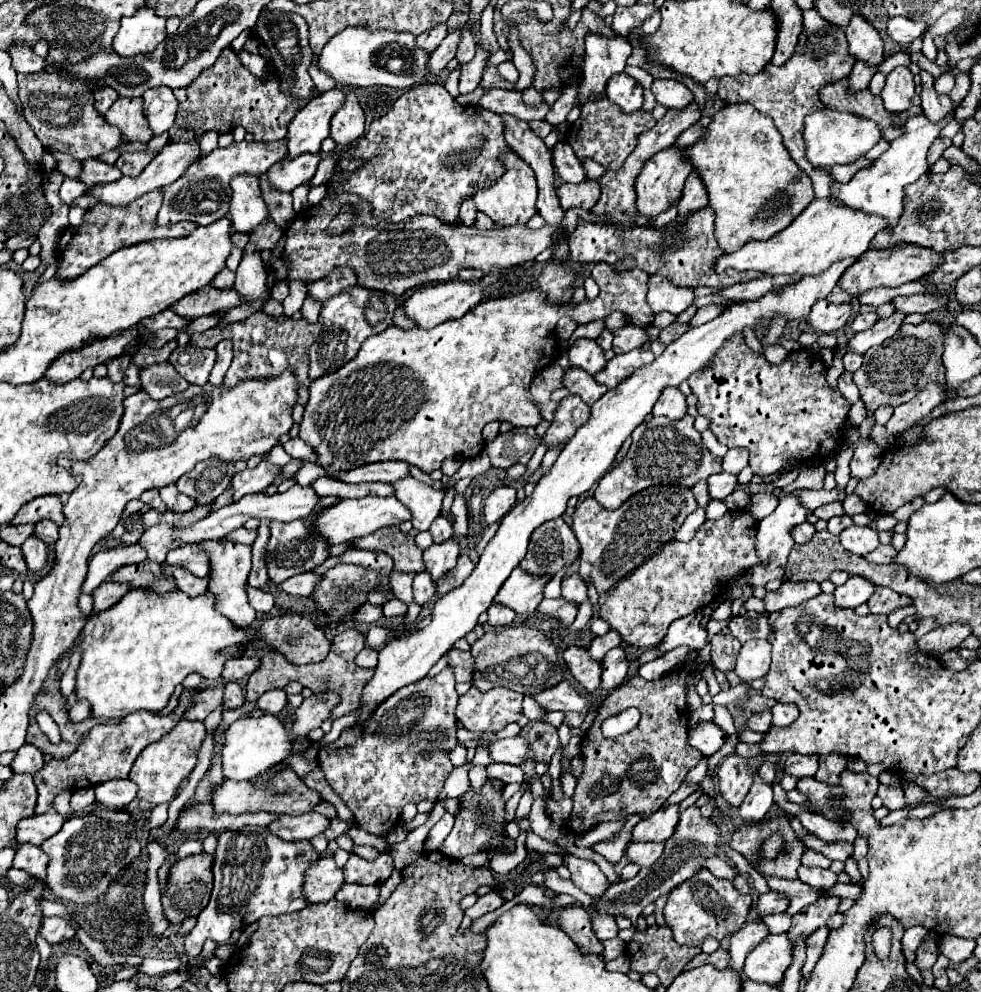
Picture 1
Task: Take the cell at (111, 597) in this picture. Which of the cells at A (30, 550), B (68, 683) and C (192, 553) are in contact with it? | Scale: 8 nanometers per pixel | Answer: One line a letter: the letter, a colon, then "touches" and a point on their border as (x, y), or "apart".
A: apart
B: apart
C: apart

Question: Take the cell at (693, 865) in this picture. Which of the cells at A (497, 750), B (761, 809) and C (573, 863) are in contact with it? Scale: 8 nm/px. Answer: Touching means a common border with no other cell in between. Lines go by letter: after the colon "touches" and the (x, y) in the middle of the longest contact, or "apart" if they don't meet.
A: apart
B: apart
C: touches (603, 891)

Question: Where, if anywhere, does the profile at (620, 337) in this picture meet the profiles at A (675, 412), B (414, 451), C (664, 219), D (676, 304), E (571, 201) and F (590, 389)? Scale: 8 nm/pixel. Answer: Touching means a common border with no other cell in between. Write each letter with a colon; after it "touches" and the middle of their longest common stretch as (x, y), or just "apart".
A: apart
B: touches (636, 325)
C: apart
D: apart
E: apart
F: apart

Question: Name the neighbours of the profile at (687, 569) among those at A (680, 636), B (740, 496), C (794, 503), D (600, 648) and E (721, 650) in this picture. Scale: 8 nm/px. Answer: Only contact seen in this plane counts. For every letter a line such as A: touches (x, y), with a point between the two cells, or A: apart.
A: touches (673, 621)
B: touches (736, 510)
C: touches (756, 550)
D: touches (618, 633)
E: apart

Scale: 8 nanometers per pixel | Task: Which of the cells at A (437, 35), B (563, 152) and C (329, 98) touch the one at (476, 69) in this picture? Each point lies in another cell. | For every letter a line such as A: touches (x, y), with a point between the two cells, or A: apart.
A: apart
B: apart
C: apart

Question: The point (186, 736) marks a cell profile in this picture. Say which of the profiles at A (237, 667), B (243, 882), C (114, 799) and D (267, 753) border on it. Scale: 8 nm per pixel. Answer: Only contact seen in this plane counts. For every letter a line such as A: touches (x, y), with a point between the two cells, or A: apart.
A: apart
B: apart
C: touches (135, 784)
D: apart

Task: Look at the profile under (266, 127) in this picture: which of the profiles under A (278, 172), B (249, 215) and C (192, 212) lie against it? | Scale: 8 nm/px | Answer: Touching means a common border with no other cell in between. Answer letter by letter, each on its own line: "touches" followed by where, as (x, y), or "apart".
A: apart
B: apart
C: touches (269, 141)

